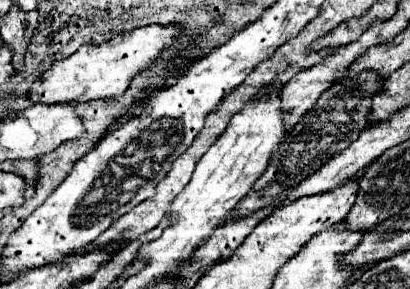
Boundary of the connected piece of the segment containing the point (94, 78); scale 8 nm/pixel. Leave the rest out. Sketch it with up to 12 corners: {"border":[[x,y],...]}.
{"border":[[181,27],[81,45],[29,87],[33,103],[123,95]]}

